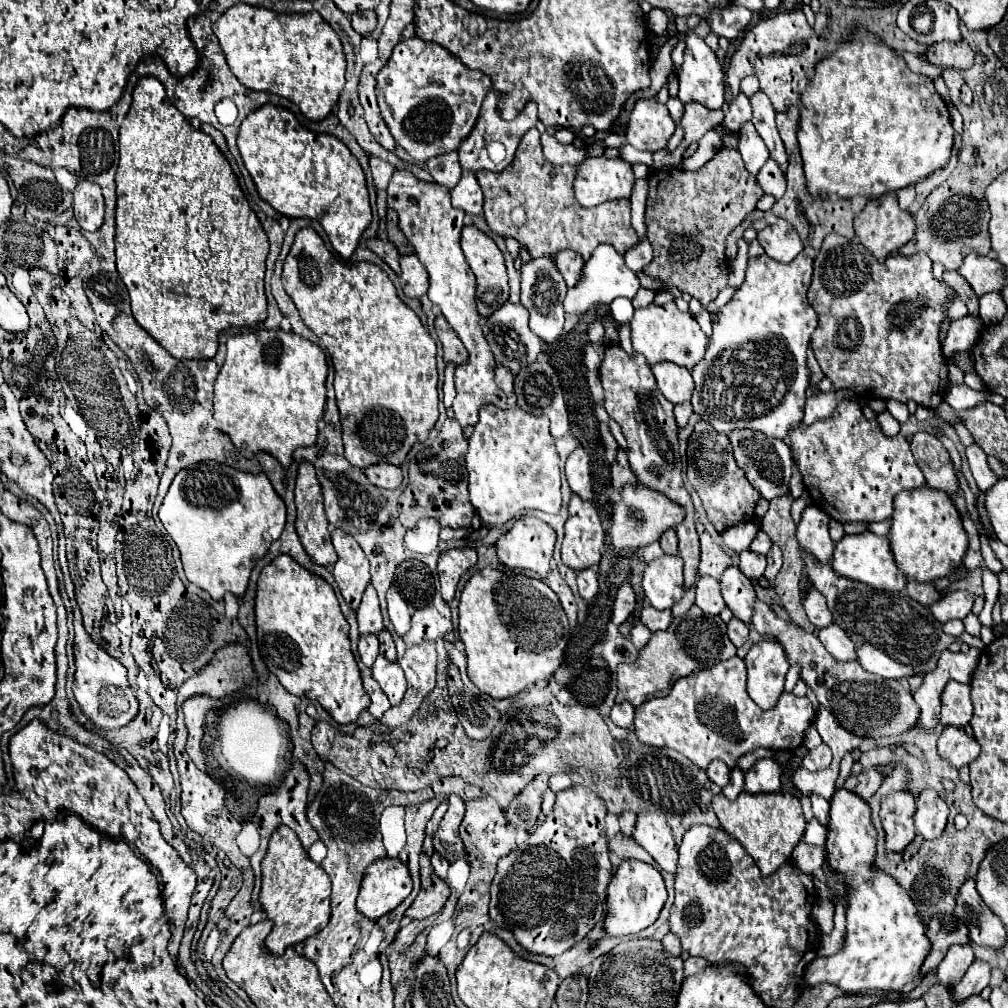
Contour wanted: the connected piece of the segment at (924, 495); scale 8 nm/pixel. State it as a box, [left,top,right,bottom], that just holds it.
[889,486,969,582]

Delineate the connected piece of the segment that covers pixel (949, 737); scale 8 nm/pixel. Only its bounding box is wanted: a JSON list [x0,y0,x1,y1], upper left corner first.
[937,726,981,768]

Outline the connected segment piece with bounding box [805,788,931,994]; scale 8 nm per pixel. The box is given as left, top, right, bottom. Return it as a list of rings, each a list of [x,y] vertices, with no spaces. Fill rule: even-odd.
[[[845,788],[837,790],[827,830],[827,860],[831,868],[843,878],[843,882],[849,884],[847,934],[845,946],[839,954],[829,958],[815,958],[807,966],[805,980],[811,986],[831,982],[843,992],[851,994],[861,990],[905,994],[913,990],[921,982],[919,968],[931,946],[909,894],[895,880],[891,880],[891,876],[879,872],[873,866],[877,832],[871,822],[869,804]]]

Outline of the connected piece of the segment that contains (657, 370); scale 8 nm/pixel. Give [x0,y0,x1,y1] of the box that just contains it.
[651,362,695,404]

